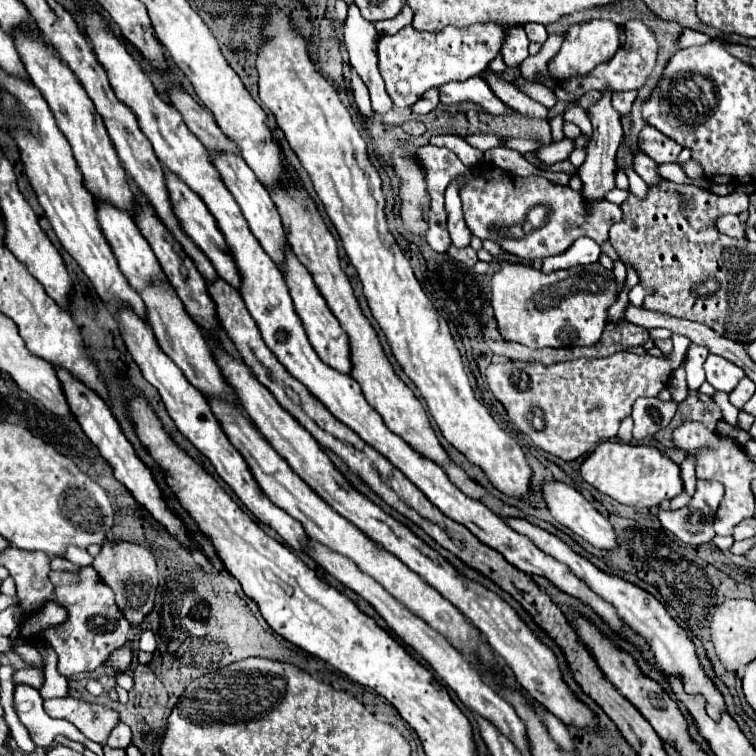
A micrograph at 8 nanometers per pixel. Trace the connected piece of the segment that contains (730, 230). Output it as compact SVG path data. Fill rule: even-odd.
M727 214L727 216L717 218L717 228L721 230L721 234L731 236L731 238L747 238L745 228L735 214Z

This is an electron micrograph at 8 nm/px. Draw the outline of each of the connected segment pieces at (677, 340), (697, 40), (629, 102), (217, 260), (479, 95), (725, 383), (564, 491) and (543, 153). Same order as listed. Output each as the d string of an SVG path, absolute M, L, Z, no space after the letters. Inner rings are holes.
M673 334L673 344L675 344L675 370L679 368L681 360L683 360L683 354L687 352L691 340L687 336L681 336L681 334Z
M685 30L685 34L681 36L681 48L693 46L693 44L705 44L707 40L711 40L709 36L705 36L703 32L695 32L695 30Z
M615 92L613 94L613 108L621 116L625 116L625 114L631 112L631 106L633 106L635 98L637 98L637 92Z
M167 174L167 190L169 190L169 198L173 202L173 210L175 216L181 222L181 228L185 230L185 234L189 234L189 238L205 252L205 256L211 260L211 264L215 266L217 274L229 282L231 286L237 286L237 290L241 290L241 274L237 274L237 264L229 258L229 250L225 250L225 240L221 238L219 230L217 230L217 220L213 218L213 214L209 214L205 202L189 188L185 186L177 176Z
M481 76L469 78L469 82L449 82L449 84L441 86L439 90L441 90L439 96L441 96L443 104L473 102L473 104L481 106L485 112L489 112L493 116L501 116L501 114L511 114L513 112L505 102L501 102L495 96L495 92L487 84L487 80L483 80Z
M717 354L707 356L705 372L707 372L707 382L715 390L723 390L723 392L731 392L737 386L737 382L745 376L745 370L741 370L737 364L729 362Z
M543 480L543 500L551 516L597 548L615 548L615 532L575 488L561 480Z
M563 138L561 142L555 142L551 146L545 146L545 148L539 148L535 154L539 160L543 160L545 164L555 164L555 162L561 162L561 160L567 160L569 154L573 152L575 148L575 140L571 138Z

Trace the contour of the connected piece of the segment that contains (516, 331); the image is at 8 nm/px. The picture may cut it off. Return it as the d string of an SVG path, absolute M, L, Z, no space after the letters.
M599 262L577 266L569 270L555 270L545 274L533 264L503 264L491 280L491 304L495 310L495 320L499 332L505 340L519 342L531 350L539 348L573 348L573 346L595 346L607 326L607 312L615 298L619 296L619 284L613 270L603 268Z

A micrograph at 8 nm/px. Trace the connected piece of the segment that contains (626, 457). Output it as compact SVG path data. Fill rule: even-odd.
M621 440L601 442L581 464L581 476L599 492L633 508L659 506L663 500L671 500L685 490L679 464L667 458L657 446L647 444L633 446Z

